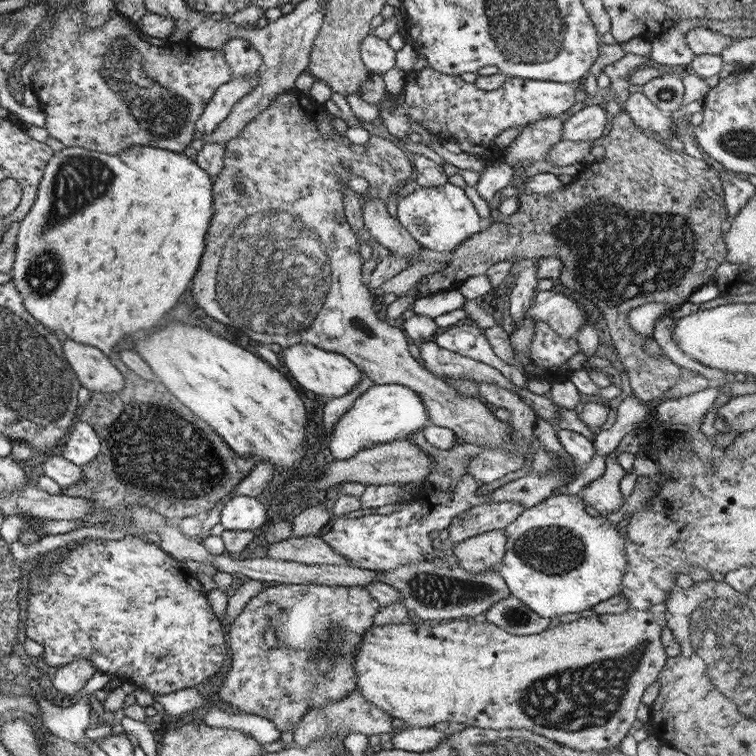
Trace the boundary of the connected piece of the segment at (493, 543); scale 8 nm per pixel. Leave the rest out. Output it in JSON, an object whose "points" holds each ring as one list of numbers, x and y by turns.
{"points":[[490,530,451,546,450,553,467,571,482,573,502,562,507,543,507,530]]}

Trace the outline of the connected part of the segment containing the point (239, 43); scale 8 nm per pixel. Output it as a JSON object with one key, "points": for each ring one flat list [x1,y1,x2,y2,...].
{"points":[[232,38,220,48,226,65,229,67,231,79,252,77,263,68,263,61,253,44,242,38]]}

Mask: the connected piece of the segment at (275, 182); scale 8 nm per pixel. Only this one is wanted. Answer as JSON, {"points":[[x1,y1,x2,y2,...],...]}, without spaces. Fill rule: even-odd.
{"points":[[296,89,284,90,284,92,276,94,276,98,272,100,270,106,264,108,247,126,244,126,239,136,227,142,226,150,224,150,222,170,218,173,216,181,213,182,212,205,214,205,214,210,212,210,210,226,208,226,206,246,204,246,204,254,202,254,202,260,200,260,200,266,198,266,198,273,194,276,192,290,190,290,196,306,198,306,198,309,202,308,208,316,212,316,212,318,216,318,216,320,222,322,228,328,236,330,234,338,237,341,241,339,243,334,247,334,251,339,266,346,276,342,276,344,280,344,285,349,296,344,314,344,314,346,321,347,322,350,336,351,338,354,346,355,346,358,349,358,362,372,366,372,376,385,400,384,408,386,410,390,414,390,422,398,422,402,426,406,430,424,450,428,450,430,454,431,456,437,462,438,466,443,479,445,482,448,510,449,512,451,512,443,514,442,512,442,512,434,510,434,512,426,510,426,509,422,498,420,494,416,494,412,486,408,482,400,458,393,457,388,450,381,440,379,426,367,421,366,410,353,408,349,410,340,402,329,395,327,390,322,386,323,377,318,374,311,376,295,369,290,366,284,367,279,362,274,362,263,364,260,361,258,356,233,352,230,346,218,342,185,344,185,344,181,348,183,355,176,363,176,369,182,369,186,366,193,359,194,361,204,364,204,366,197,376,197,387,204,393,198,400,200,402,194,406,193,406,182,411,182,410,176,413,168,412,162,408,159,406,153,398,148,396,144,390,142,390,140,385,140,377,134,371,135,369,142,364,145,365,152,363,154,354,152,350,147,351,144,346,137,338,136,337,131,332,127,332,115,326,110,324,104,318,104,318,102,310,100,306,93,298,92],[236,184,242,184,246,188,244,195,236,189]]}

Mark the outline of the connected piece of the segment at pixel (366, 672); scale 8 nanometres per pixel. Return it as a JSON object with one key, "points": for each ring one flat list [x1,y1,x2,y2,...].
{"points":[[630,609,621,614,602,614,594,615,588,618,581,618,576,622,568,624,555,622,554,626,543,630,540,634,531,634,520,636,510,634,506,630,485,622,462,622,460,619,448,621,436,627,428,623,418,624,388,624,387,626,373,625,362,635,362,641,358,645,356,657,354,657,354,666,356,666,356,686,362,693,362,696,377,706,390,713,393,718,400,718,405,725,412,726,433,726,438,722,462,722,468,727,480,727,483,729,528,729,540,736,552,739,562,745,568,745,580,751,606,751,619,746,622,739,626,738,630,728,636,728,638,720,636,712,644,696,644,690,655,680,657,680,660,671,664,668,669,656,662,647,662,629,663,620,657,619,648,609,636,610]]}

